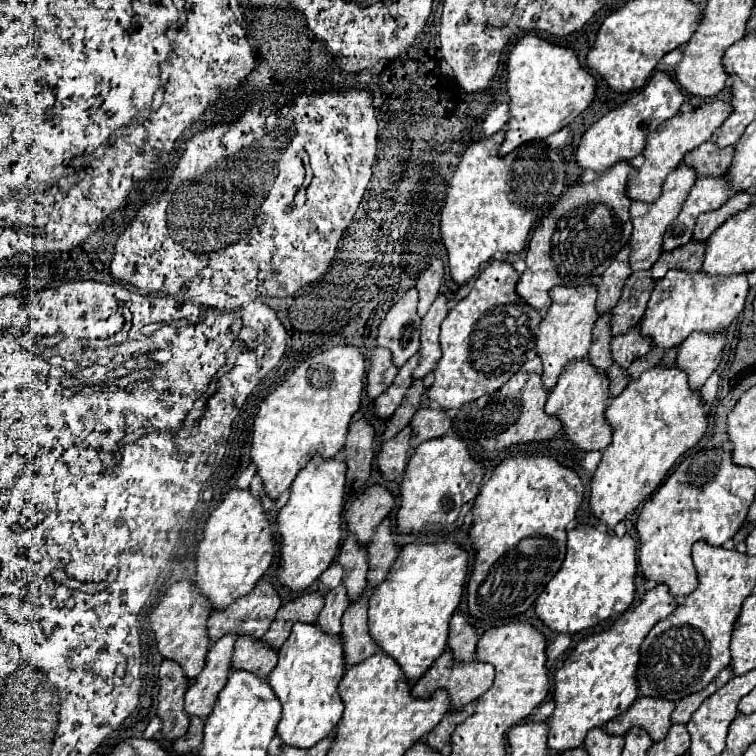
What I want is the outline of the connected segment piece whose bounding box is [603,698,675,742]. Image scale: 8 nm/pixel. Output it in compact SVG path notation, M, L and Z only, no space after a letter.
M637 698L629 710L625 710L621 716L609 720L603 728L611 736L625 736L629 728L639 726L645 728L645 732L651 736L653 742L659 742L665 738L669 726L671 726L671 712L675 704L669 700L659 698Z

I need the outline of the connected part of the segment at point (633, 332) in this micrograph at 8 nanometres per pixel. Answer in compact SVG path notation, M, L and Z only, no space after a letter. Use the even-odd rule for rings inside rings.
M631 328L627 334L615 336L611 342L611 358L621 370L627 370L635 358L643 358L651 350L649 338L643 338L637 332L639 328Z

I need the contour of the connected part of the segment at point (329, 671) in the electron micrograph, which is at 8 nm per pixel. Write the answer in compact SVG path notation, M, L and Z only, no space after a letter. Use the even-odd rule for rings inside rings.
M297 622L291 636L279 650L279 662L269 674L267 682L281 700L281 720L277 724L277 736L281 746L311 748L319 740L327 738L343 716L343 702L339 700L337 686L345 674L343 642L341 636L329 636L321 632L317 624Z

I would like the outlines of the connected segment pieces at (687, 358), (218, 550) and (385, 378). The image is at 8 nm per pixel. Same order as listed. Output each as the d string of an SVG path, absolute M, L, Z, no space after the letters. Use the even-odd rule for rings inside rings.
M693 332L677 352L675 366L687 370L687 380L691 390L699 390L711 372L719 364L719 352L723 350L723 336L707 336L701 332Z
M237 490L225 494L219 508L211 512L205 522L203 538L195 548L195 576L193 584L199 594L203 594L211 610L225 610L237 598L249 594L259 578L267 572L275 560L277 540L273 526L263 512L261 500L253 498L249 490Z
M373 348L369 356L369 370L367 370L367 396L375 400L397 376L397 368L391 362L391 354L385 348Z

